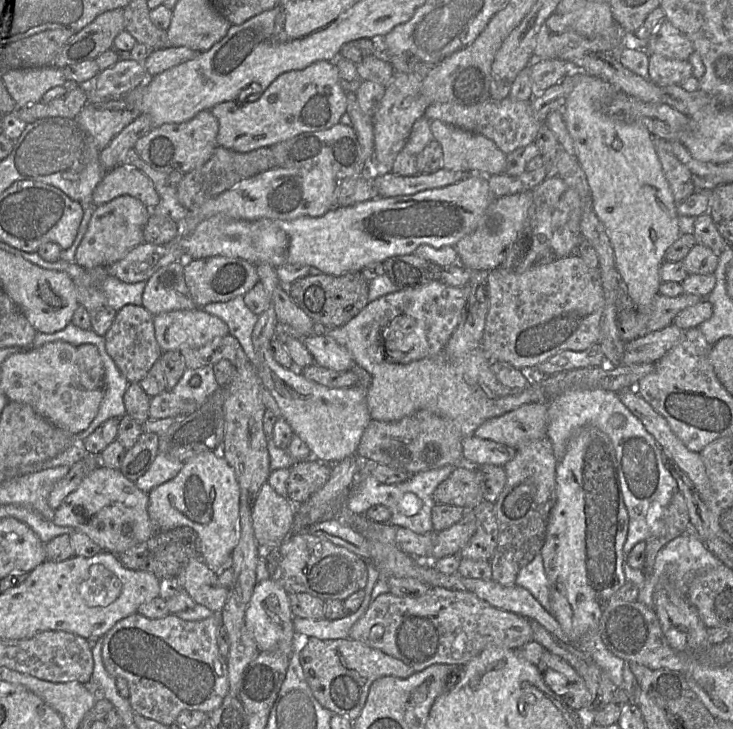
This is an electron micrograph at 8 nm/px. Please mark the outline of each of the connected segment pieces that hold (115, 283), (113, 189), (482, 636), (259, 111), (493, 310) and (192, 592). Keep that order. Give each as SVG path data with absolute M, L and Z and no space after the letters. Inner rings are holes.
M107 276L101 282L101 288L109 304L116 311L128 304L142 306L145 286L146 281L125 283L112 276Z
M119 165L108 171L95 188L92 203L96 208L123 195L138 199L150 210L160 202L155 185L147 175L134 167Z
M432 587L418 598L403 598L390 593L379 595L351 627L348 638L381 650L420 672L434 664L463 666L488 646L517 650L533 640L533 631L529 619L495 608L472 592Z
M322 60L302 70L292 70L279 75L254 102L228 101L216 105L210 111L217 118L218 147L246 153L293 138L306 132L322 131L338 124L347 109L347 92L339 82L339 71L334 61Z
M571 254L567 257L563 257L549 263L539 264L530 267L523 273L510 272L499 266L485 272L485 281L489 304L480 349L491 362L502 362L521 371L531 371L534 370L539 364L545 362L559 352L565 350L581 351L599 341L600 322L605 305L601 273L599 268L588 267L579 255Z
M201 559L191 560L176 576L182 590L187 592L196 604L210 609L214 613L220 613L229 596L229 588L219 583L218 573L209 569Z

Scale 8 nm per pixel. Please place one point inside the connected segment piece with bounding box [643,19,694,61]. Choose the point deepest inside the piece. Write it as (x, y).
(667, 40)

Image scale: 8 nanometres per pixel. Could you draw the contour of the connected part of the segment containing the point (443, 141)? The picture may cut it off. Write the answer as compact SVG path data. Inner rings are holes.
M430 120L433 139L438 141L443 150L443 167L452 171L463 171L469 174L485 176L500 175L506 167L506 154L490 139L481 134L472 133L444 123Z

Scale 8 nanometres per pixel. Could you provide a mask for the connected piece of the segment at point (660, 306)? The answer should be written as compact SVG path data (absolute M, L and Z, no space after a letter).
M683 293L670 298L657 294L650 307L637 307L624 294L618 299L617 328L624 342L634 340L648 333L661 330L672 324L674 318L684 309L694 306L706 297Z

